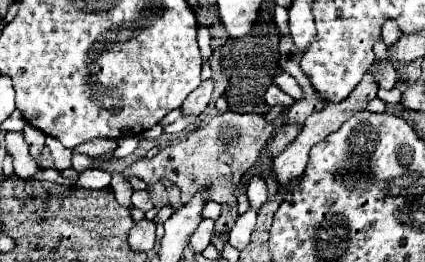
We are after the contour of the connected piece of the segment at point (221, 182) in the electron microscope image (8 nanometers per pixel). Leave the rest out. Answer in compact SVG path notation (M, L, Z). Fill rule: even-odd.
M234 111L220 113L220 115L214 115L204 127L192 131L186 139L162 149L156 157L138 159L128 169L124 169L122 177L128 181L132 177L138 177L147 185L153 185L161 179L168 179L170 183L180 187L182 205L187 204L196 191L204 186L210 186L206 194L206 201L213 200L222 205L222 213L215 221L215 233L224 235L228 241L228 229L231 229L239 215L236 213L234 195L232 195L232 199L228 199L228 195L224 195L224 193L232 193L238 187L236 183L240 183L242 176L248 171L248 167L252 167L256 163L262 147L272 139L272 133L274 133L274 127L270 123L266 123L262 115L252 115L252 113L242 115L242 113L234 113Z

